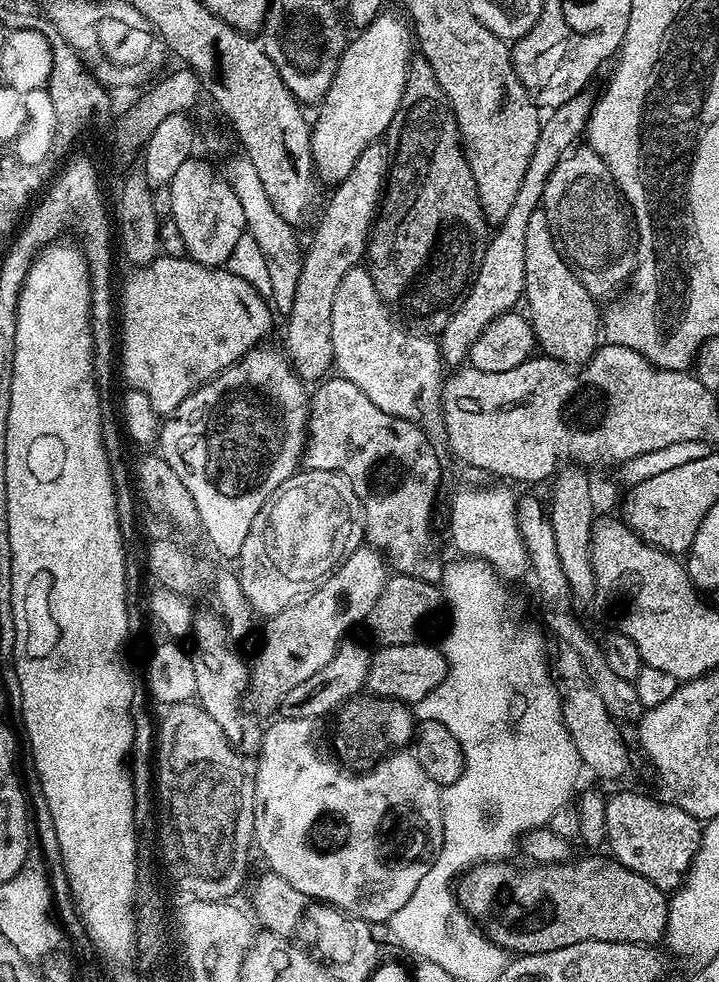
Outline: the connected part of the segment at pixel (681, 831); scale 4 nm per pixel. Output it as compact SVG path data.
M616 792L604 801L606 806L606 848L622 866L642 874L642 878L650 878L654 886L665 890L675 890L680 887L682 877L687 873L696 851L700 849L701 821L696 820L686 810L677 808L675 803L659 804L640 792Z

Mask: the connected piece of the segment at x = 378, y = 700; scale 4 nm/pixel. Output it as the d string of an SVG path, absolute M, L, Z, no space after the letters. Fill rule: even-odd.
M361 694L347 700L335 717L335 719L337 718L336 744L340 747L341 754L346 759L353 760L356 764L364 764L360 766L372 766L383 760L393 749L400 750L405 746L411 745L414 740L414 720L412 724L411 710L413 709L407 703L401 703L399 700L391 700L384 696L373 694Z

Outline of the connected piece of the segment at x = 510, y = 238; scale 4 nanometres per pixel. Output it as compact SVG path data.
M583 92L553 109L540 125L539 140L535 144L530 165L518 190L514 206L510 208L506 218L497 225L493 236L484 249L483 260L477 268L460 308L451 316L440 333L438 340L443 361L447 364L461 365L466 359L471 344L477 339L491 321L505 312L511 311L516 302L525 295L525 262L524 239L526 225L534 210L541 207L546 182L561 158L571 151L577 140L587 131L587 124L592 115L593 97Z

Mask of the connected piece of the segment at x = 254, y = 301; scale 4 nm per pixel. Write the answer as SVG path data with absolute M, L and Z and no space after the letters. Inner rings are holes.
M157 255L156 259L149 264L142 264L131 269L132 273L124 280L124 289L118 292L118 368L124 371L125 385L129 389L136 389L146 394L150 400L150 406L158 414L171 414L182 406L182 402L194 390L198 390L208 380L213 380L220 372L225 372L232 365L238 363L247 352L253 348L263 345L268 336L268 331L272 328L272 312L269 301L260 297L260 292L248 280L243 280L236 272L227 272L229 269L224 266L207 268L197 260L187 258L174 258L173 256Z

